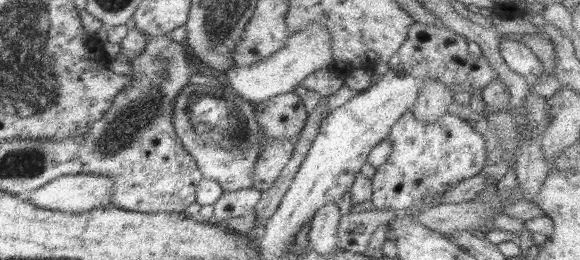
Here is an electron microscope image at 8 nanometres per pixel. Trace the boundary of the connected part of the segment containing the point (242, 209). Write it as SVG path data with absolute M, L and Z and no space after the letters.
M240 189L234 192L223 192L223 195L214 203L213 215L209 221L227 219L230 217L241 217L256 211L257 202L261 199L262 192L258 189Z

